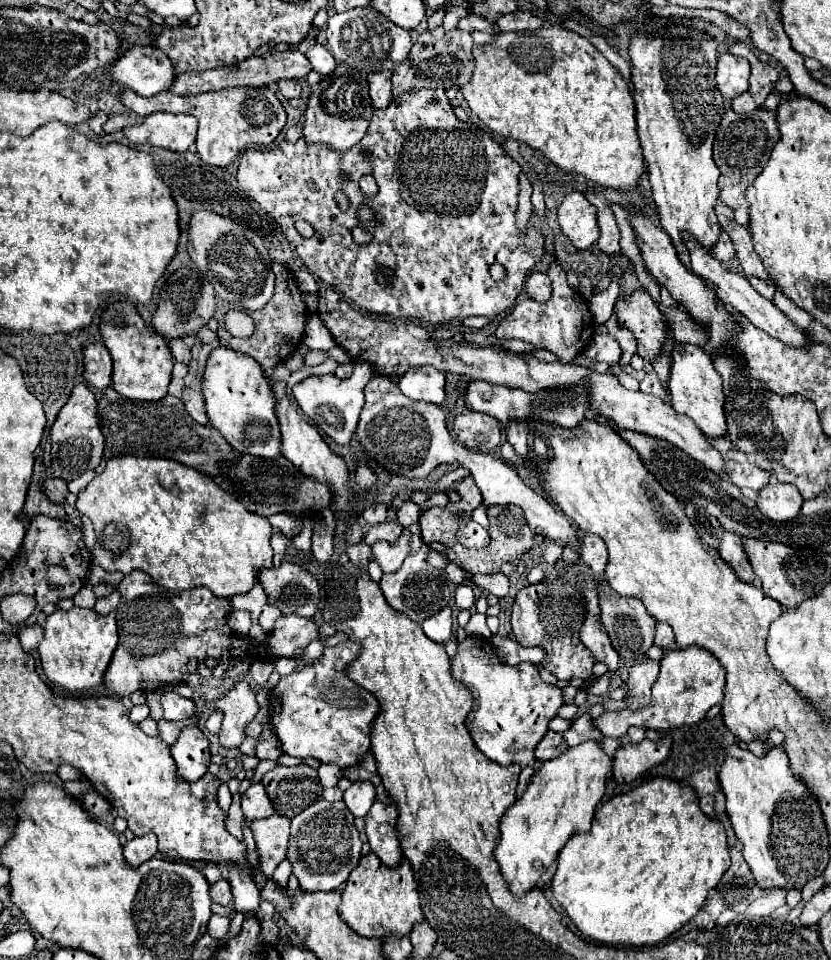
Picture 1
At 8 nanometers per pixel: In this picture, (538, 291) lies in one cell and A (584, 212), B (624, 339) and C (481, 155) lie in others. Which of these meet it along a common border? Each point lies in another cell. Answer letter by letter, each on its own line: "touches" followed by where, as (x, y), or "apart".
A: apart
B: apart
C: touches (526, 277)

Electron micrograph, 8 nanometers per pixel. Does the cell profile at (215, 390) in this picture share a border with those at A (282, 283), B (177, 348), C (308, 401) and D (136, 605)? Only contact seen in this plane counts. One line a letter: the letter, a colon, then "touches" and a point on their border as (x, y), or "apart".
A: touches (247, 355)
B: apart
C: apart
D: apart

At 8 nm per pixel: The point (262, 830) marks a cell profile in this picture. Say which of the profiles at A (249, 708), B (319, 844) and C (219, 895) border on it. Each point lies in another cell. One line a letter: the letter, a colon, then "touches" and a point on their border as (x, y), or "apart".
A: apart
B: touches (288, 839)
C: apart

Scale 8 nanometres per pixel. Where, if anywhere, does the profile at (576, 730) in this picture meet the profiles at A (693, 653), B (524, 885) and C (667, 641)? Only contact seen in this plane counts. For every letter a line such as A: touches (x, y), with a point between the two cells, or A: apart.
A: touches (595, 729)
B: touches (584, 741)
C: apart

